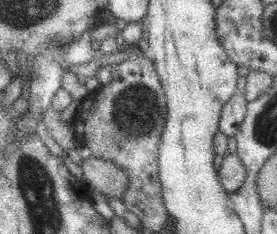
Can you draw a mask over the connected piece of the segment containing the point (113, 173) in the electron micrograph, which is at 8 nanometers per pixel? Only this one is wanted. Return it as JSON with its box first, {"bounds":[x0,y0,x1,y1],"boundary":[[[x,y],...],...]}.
{"bounds":[82,155,131,201],"boundary":[[[95,155],[83,161],[82,166],[84,179],[90,183],[93,190],[123,201],[125,193],[131,187],[131,174],[125,168]]]}

